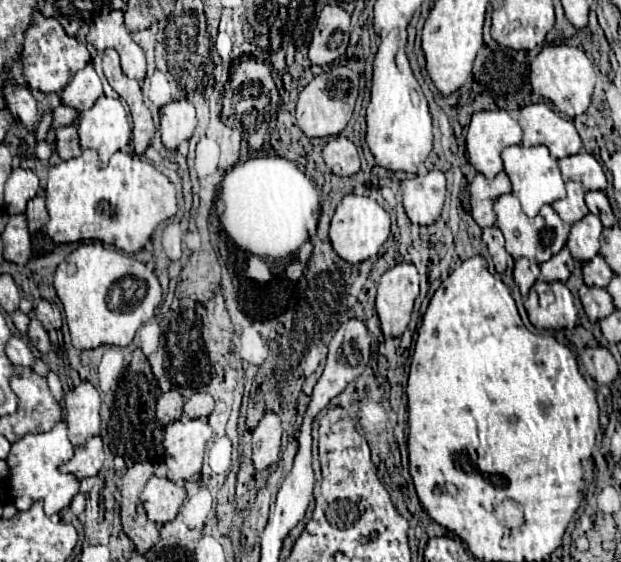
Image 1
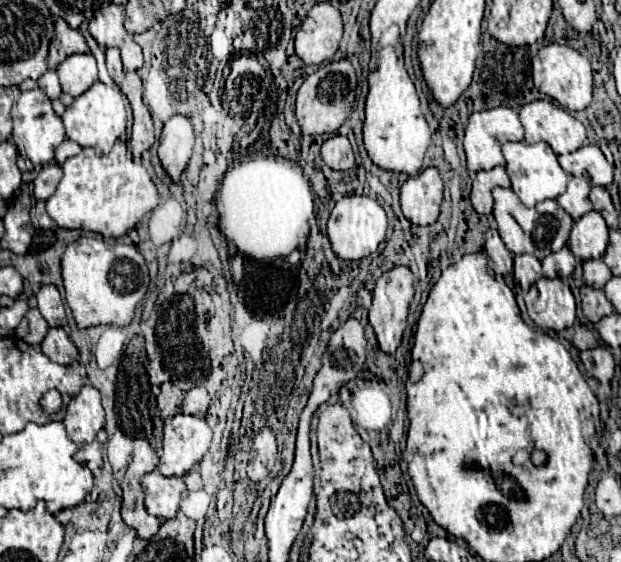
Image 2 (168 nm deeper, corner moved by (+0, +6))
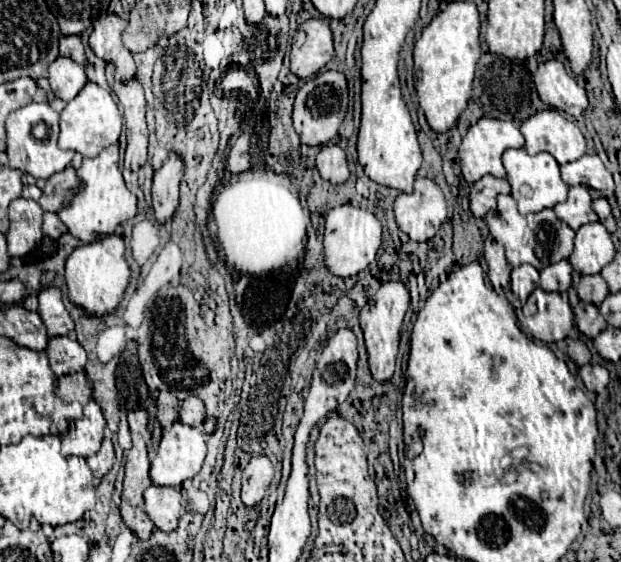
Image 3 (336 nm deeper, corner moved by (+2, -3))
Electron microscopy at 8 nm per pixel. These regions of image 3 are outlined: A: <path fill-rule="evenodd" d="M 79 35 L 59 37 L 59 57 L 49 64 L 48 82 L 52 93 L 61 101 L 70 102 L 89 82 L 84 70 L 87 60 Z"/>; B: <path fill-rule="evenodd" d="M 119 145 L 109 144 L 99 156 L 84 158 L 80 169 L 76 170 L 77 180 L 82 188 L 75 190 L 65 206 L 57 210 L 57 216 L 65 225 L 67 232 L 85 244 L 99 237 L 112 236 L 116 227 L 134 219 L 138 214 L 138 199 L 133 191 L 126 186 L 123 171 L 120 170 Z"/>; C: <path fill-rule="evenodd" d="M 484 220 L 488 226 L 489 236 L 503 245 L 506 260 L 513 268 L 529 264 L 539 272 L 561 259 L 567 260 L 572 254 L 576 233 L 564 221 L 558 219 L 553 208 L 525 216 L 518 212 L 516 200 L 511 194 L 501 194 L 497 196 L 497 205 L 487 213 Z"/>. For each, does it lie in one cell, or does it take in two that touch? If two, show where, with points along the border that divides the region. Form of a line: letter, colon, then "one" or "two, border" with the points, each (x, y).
A: two, border (59, 56), (67, 56), (75, 62), (84, 64)
B: one
C: one

